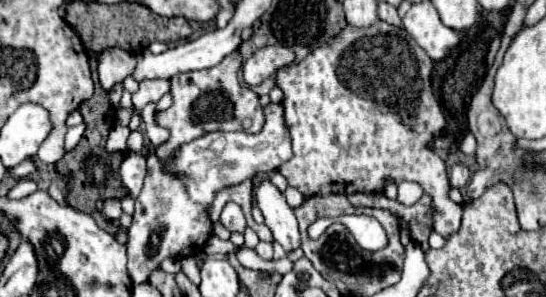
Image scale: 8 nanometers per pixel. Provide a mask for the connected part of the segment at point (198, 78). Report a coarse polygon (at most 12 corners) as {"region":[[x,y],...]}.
{"region":[[241,55],[171,77],[171,131],[155,155],[215,133],[259,133],[259,95],[239,83]]}

